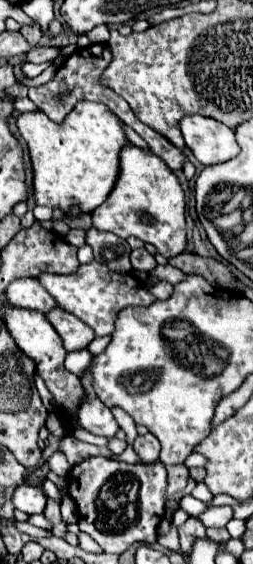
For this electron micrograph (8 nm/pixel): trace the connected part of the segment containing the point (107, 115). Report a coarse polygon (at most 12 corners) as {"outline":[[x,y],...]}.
{"outline":[[81,101],[63,125],[17,127],[37,205],[91,213],[119,177],[129,139],[107,105]]}

